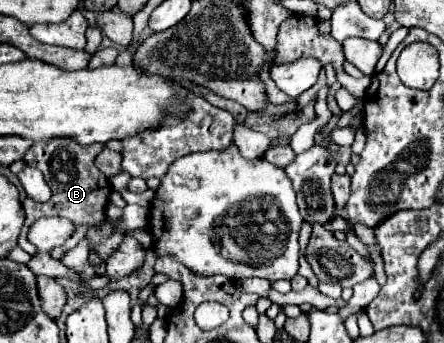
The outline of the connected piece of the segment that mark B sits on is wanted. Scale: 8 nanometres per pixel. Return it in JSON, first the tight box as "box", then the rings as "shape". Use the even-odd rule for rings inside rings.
{"box":[17,139,113,261],"shape":[[[51,139],[51,141],[33,143],[33,147],[23,155],[23,161],[31,167],[37,167],[43,173],[47,185],[51,187],[51,199],[49,201],[45,201],[45,203],[37,203],[37,201],[31,201],[31,199],[23,201],[25,223],[23,223],[23,229],[21,229],[19,239],[17,239],[17,243],[23,251],[27,251],[29,255],[35,255],[37,249],[27,241],[27,231],[31,227],[31,223],[35,223],[41,217],[51,217],[51,215],[67,217],[77,227],[75,235],[67,241],[65,247],[53,249],[53,257],[59,259],[59,261],[65,257],[65,253],[69,249],[79,245],[79,241],[87,239],[87,231],[91,227],[101,227],[101,225],[107,223],[105,207],[109,203],[109,195],[111,195],[113,189],[111,189],[111,183],[107,183],[107,177],[93,165],[93,159],[101,149],[103,149],[101,145],[83,147],[83,145],[77,145],[71,139]]]}

